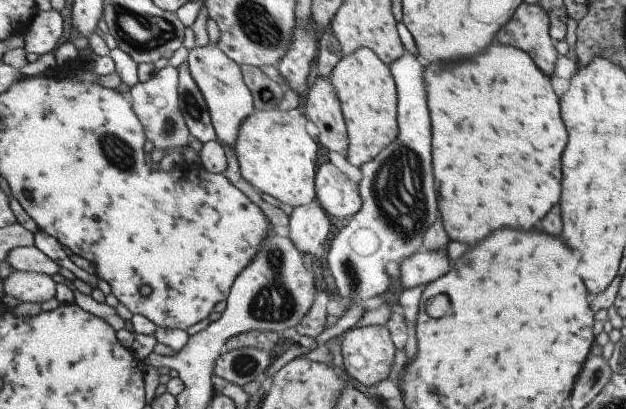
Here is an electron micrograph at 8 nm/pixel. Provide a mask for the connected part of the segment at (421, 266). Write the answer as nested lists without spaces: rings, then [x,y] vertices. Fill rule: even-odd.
[[[446,248],[426,250],[412,254],[400,263],[400,283],[403,289],[426,287],[430,282],[444,276],[450,270],[450,260]]]

